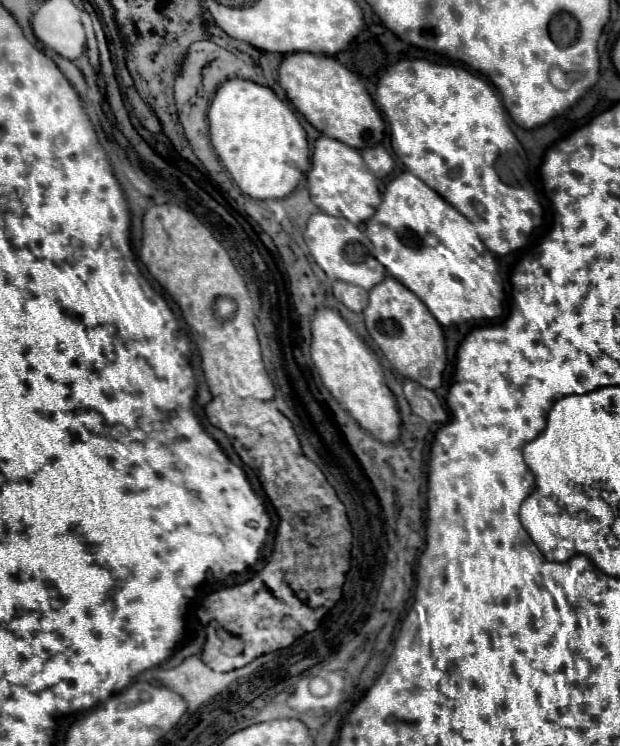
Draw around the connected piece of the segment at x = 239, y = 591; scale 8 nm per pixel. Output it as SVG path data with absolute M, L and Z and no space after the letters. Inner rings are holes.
M253 577L249 579L247 583L243 585L235 585L235 587L227 587L227 589L221 589L221 591L214 591L207 596L203 605L199 607L197 611L197 617L199 621L207 627L207 643L203 647L203 661L207 661L207 665L211 665L213 671L231 671L231 669L237 669L237 667L243 667L247 663L251 663L253 659L257 659L259 655L265 655L265 653L273 653L281 647L287 647L291 645L295 639L293 637L301 637L303 633L307 631L313 631L317 629L317 619L321 623L321 617L323 617L323 611L321 609L311 609L311 607L305 607L305 627L291 615L291 609L289 605L285 603L279 603L273 593L265 587L265 583L259 579L259 577ZM217 629L225 629L227 633L231 635L237 635L243 639L243 651L235 657L231 655L223 655L221 653L221 639L217 635Z

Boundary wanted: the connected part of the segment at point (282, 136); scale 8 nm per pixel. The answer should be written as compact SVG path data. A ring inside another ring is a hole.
M245 79L225 81L209 107L211 143L239 189L253 199L287 197L309 171L307 135L295 113L269 87Z

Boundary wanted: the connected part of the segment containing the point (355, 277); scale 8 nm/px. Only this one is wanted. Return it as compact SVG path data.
M315 213L307 221L307 229L303 239L309 247L311 257L315 263L327 273L331 281L347 281L359 285L363 289L371 289L385 279L385 267L373 257L371 241L365 233L361 233L351 221L345 217L333 217L327 213Z

